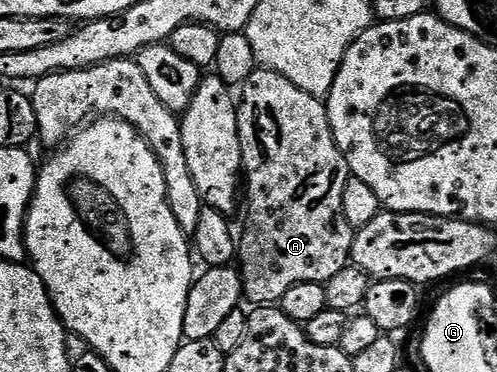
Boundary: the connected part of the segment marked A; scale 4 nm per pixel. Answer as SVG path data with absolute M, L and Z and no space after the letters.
M255 68L248 80L241 87L240 109L238 111L238 135L240 136L240 148L242 149L242 168L244 171L244 210L246 206L246 231L240 234L240 273L242 276L242 292L245 301L252 302L255 307L268 306L281 303L282 297L290 288L296 285L318 282L325 284L336 276L351 261L350 249L354 243L356 233L355 227L348 224L348 220L342 215L342 205L344 204L344 188L351 180L351 172L336 140L332 136L330 121L326 115L326 107L323 99L314 98L308 92L296 88L292 80L280 76L274 70Z

